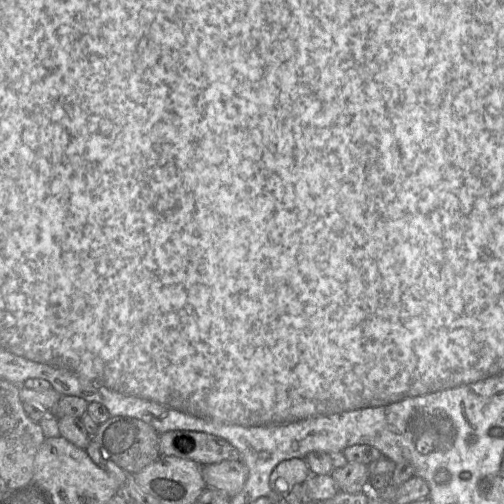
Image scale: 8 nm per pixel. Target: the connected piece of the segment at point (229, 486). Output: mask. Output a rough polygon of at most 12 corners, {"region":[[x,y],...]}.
{"region":[[240,460],[202,466],[206,487],[232,498],[249,470]]}

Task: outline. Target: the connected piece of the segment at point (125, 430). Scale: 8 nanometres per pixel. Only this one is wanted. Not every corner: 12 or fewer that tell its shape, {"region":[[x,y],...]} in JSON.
{"region":[[114,416],[94,437],[104,458],[136,474],[160,456],[146,422]]}

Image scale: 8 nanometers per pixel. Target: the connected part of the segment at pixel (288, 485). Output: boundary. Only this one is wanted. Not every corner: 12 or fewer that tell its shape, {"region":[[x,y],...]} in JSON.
{"region":[[304,459],[280,462],[272,471],[272,494],[287,495],[311,472]]}

